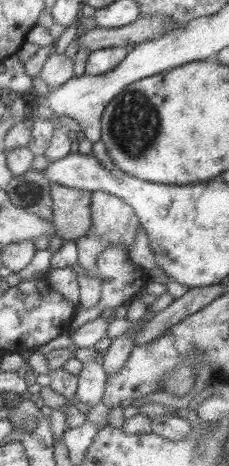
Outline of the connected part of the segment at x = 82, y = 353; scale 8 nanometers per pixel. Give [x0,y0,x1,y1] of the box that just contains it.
[76,347,108,409]

